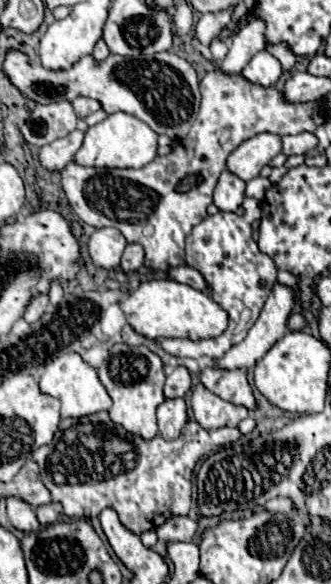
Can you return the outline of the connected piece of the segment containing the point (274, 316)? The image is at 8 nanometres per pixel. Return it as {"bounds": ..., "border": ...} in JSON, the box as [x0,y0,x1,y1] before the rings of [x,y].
{"bounds":[214,283,296,369],"border":[[[276,283],[274,289],[272,289],[272,293],[270,293],[270,297],[266,299],[266,303],[264,303],[264,307],[260,311],[258,321],[250,327],[250,331],[244,337],[244,341],[238,343],[238,345],[234,345],[230,351],[226,351],[224,357],[214,359],[216,367],[218,369],[250,369],[250,367],[254,367],[254,363],[286,333],[286,319],[288,319],[288,315],[292,311],[294,303],[296,303],[294,291],[290,287],[286,287],[286,285]]]}

